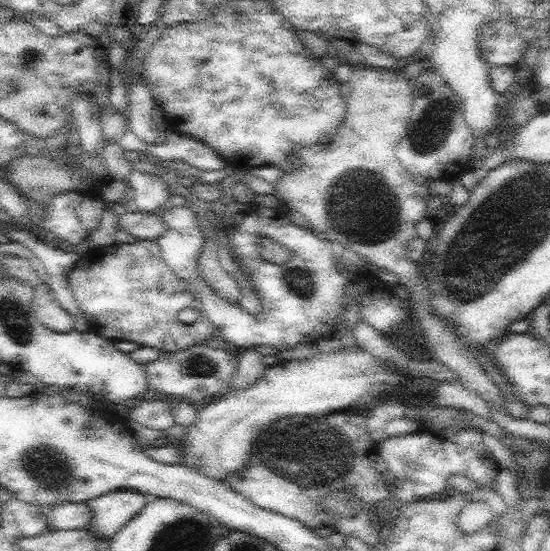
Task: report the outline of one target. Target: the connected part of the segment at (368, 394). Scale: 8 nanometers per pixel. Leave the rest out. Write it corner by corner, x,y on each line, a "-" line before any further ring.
357,347
329,354
320,352
312,359
280,360
277,365
269,366
264,377
246,390
228,389
214,401
205,401
196,420
188,426
188,434
182,438
186,451
180,465
196,466
210,478
227,480
229,474
248,462
248,446
264,426
281,418
320,416
348,411
350,406
358,404
370,404
400,385
404,388
406,380
412,377

